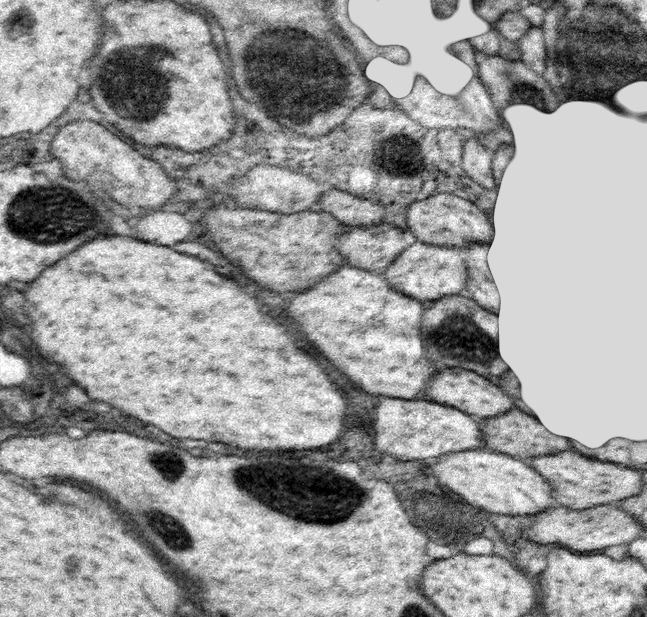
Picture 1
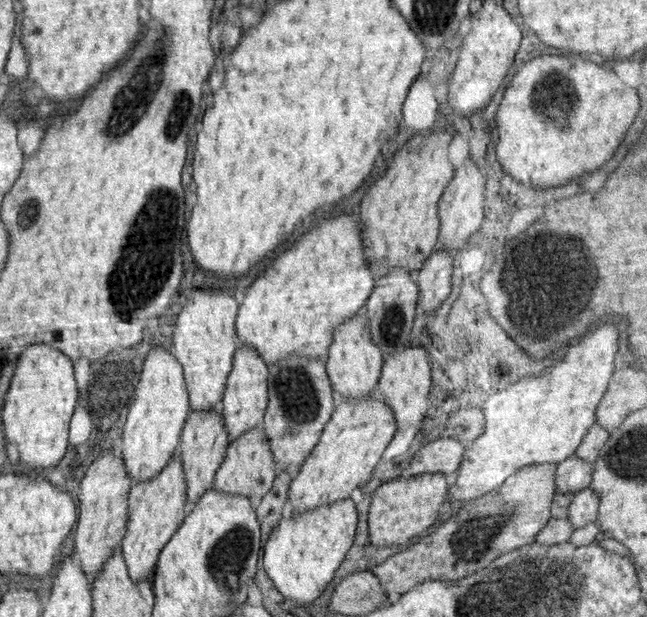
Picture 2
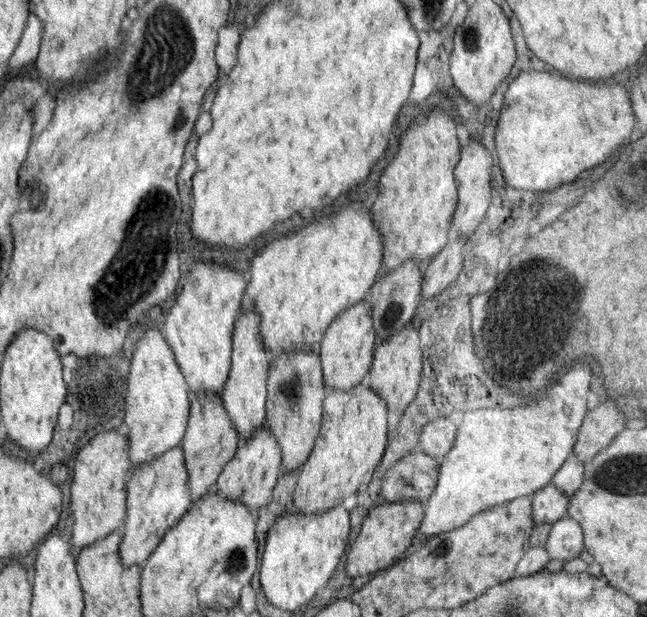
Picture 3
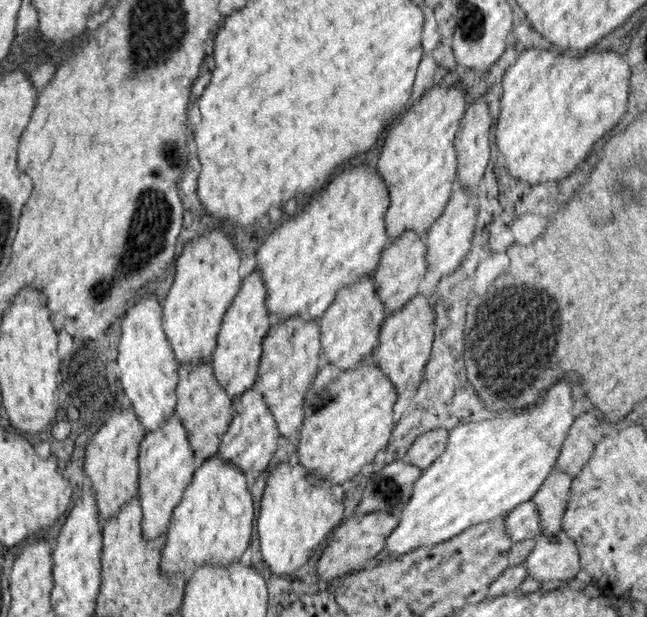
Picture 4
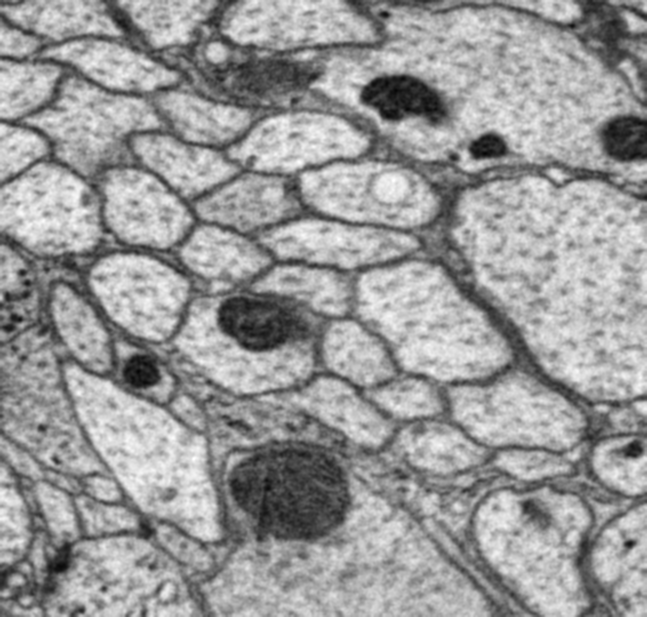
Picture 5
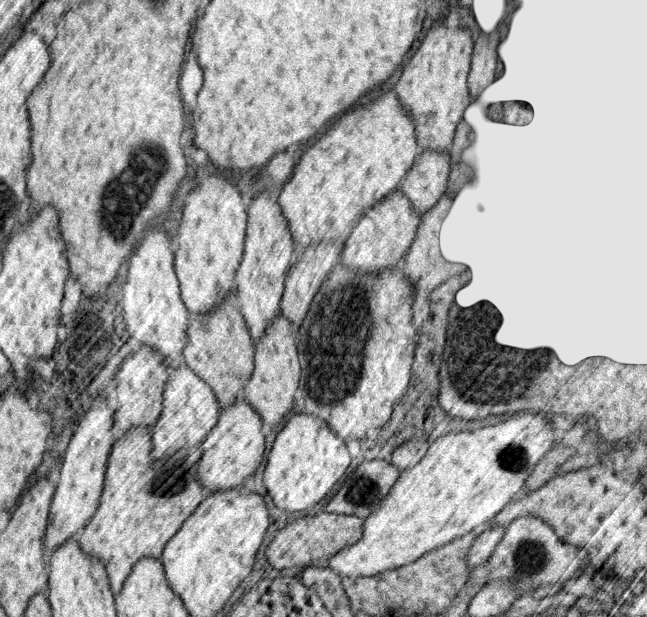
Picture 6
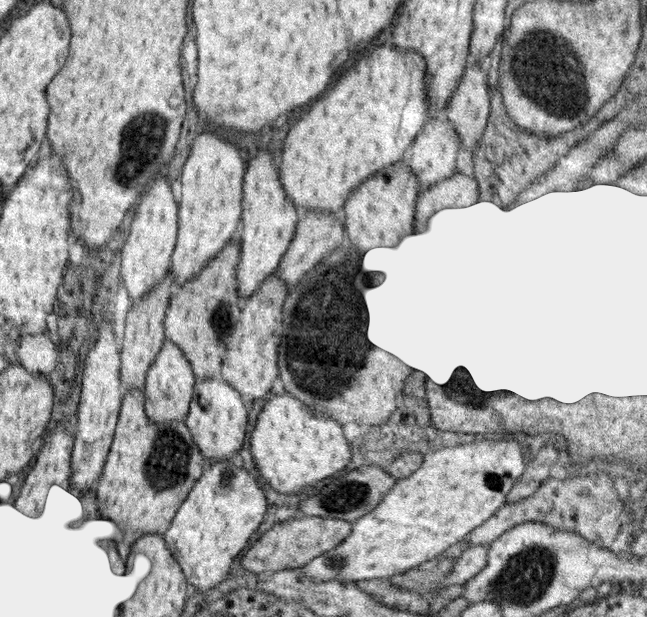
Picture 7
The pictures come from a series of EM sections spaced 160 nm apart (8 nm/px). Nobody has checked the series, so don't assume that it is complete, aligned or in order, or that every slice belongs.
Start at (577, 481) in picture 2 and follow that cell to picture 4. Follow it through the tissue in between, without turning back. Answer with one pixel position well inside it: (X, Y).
(524, 524)

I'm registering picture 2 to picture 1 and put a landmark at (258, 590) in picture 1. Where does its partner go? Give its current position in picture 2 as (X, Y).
(61, 224)

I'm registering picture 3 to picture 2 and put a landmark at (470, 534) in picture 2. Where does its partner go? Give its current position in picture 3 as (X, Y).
(465, 553)

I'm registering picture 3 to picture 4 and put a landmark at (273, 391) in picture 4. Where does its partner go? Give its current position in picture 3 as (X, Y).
(281, 391)

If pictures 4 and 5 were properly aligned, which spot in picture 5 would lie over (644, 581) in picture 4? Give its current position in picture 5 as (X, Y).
(55, 614)

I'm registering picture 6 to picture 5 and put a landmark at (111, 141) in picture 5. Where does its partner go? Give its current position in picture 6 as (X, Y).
(143, 522)

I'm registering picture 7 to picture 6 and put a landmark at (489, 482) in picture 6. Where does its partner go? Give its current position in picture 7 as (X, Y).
(496, 485)

